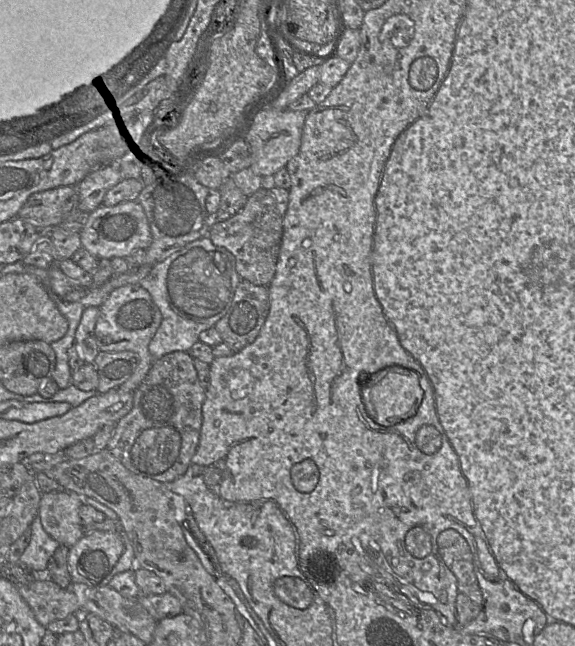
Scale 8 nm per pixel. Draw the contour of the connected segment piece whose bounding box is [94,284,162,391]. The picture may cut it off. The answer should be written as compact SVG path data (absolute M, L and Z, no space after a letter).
M138 284L114 289L99 307L99 310L99 317L94 330L99 351L132 351L139 356L139 363L134 373L119 387L121 390L135 391L155 360L149 352L149 343L161 325L161 312L150 294Z

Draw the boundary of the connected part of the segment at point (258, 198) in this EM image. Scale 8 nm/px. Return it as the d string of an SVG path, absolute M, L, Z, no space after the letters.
M260 188L248 196L246 204L237 214L221 222L211 221L207 236L215 246L225 248L233 255L236 271L242 280L268 287L276 271L283 218L284 216L278 213L270 190Z

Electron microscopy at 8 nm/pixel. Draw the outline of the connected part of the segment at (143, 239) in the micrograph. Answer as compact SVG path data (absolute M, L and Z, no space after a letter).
M136 201L114 206L100 206L91 212L79 232L81 246L97 259L125 258L137 249L145 249L152 242L152 234L145 213Z

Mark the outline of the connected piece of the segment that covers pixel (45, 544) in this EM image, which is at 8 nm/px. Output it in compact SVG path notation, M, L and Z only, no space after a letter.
M38 515L32 522L30 531L31 540L21 555L19 564L30 570L35 578L39 578L46 573L49 559L60 543L44 530Z

